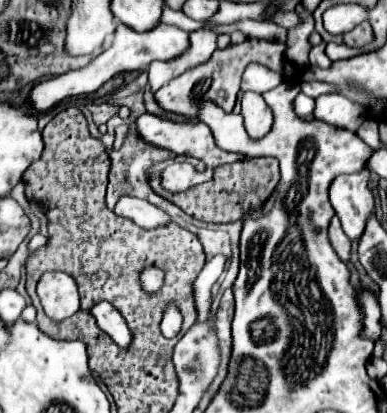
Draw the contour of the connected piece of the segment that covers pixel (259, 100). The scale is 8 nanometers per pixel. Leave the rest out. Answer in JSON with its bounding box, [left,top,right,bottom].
[241,92,273,138]

